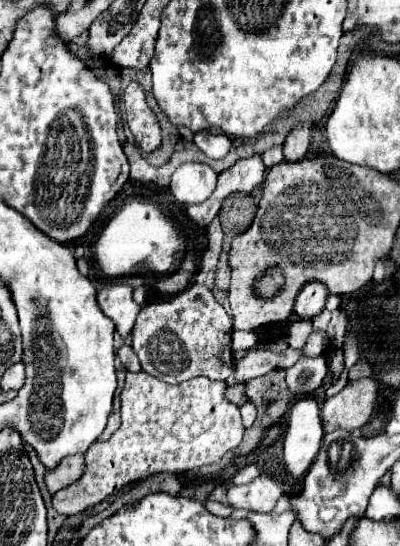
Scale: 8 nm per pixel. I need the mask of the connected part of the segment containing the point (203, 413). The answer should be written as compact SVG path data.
M138 371L126 373L126 385L122 389L122 425L120 429L108 439L108 441L96 441L92 447L86 451L86 467L82 477L72 483L72 487L64 487L62 491L54 493L52 497L52 507L62 513L62 515L76 515L82 513L84 509L104 501L106 497L118 493L122 487L146 479L154 473L186 473L200 469L204 465L216 463L226 451L238 447L244 435L244 425L240 421L240 407L230 403L224 397L226 391L224 381L210 381L204 377L194 377L188 379L186 383L180 385L168 385L152 375Z

